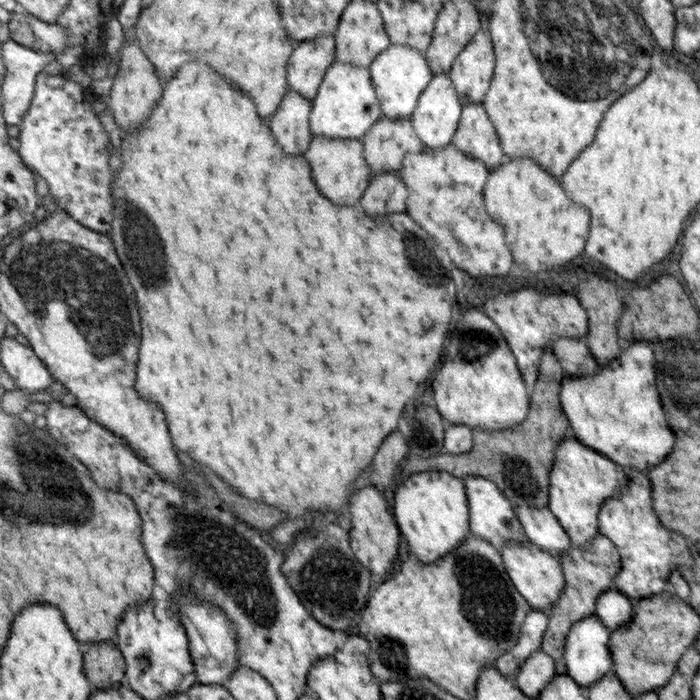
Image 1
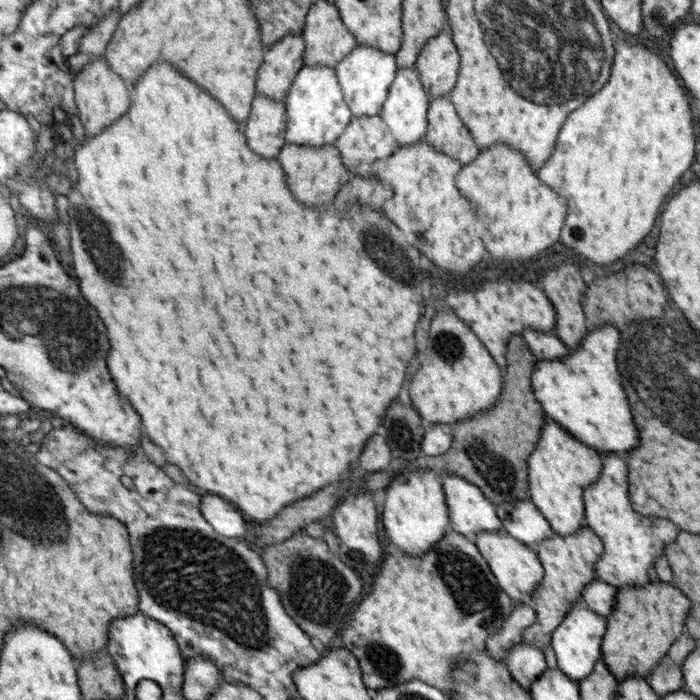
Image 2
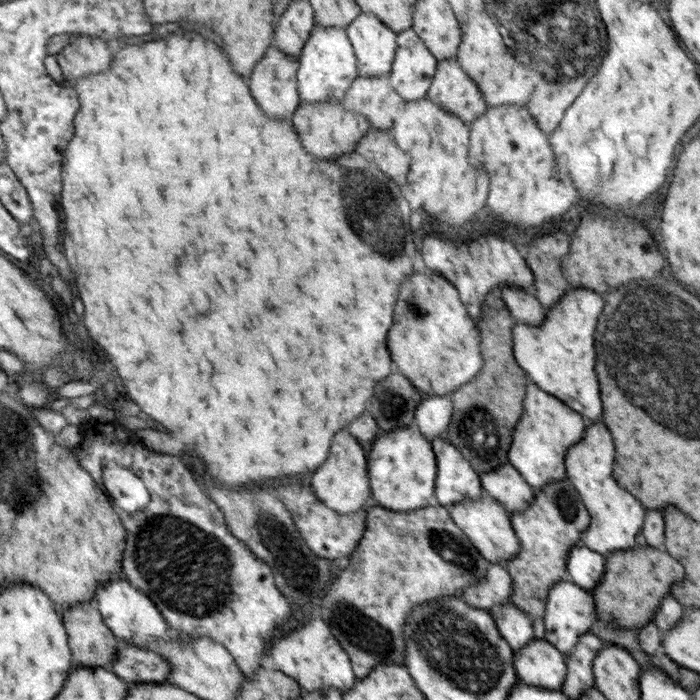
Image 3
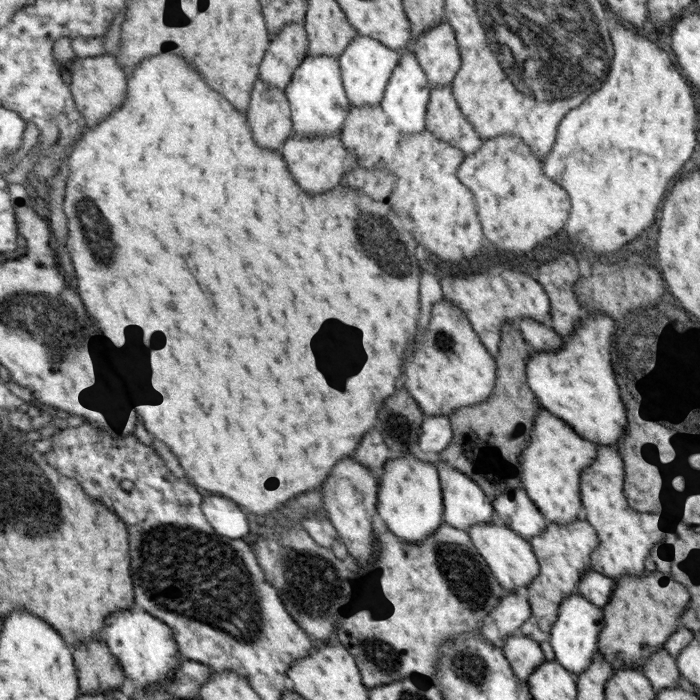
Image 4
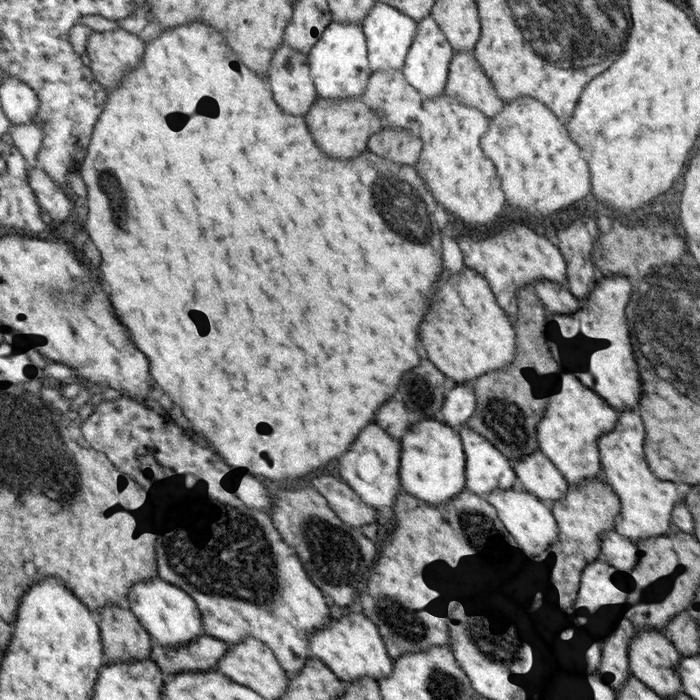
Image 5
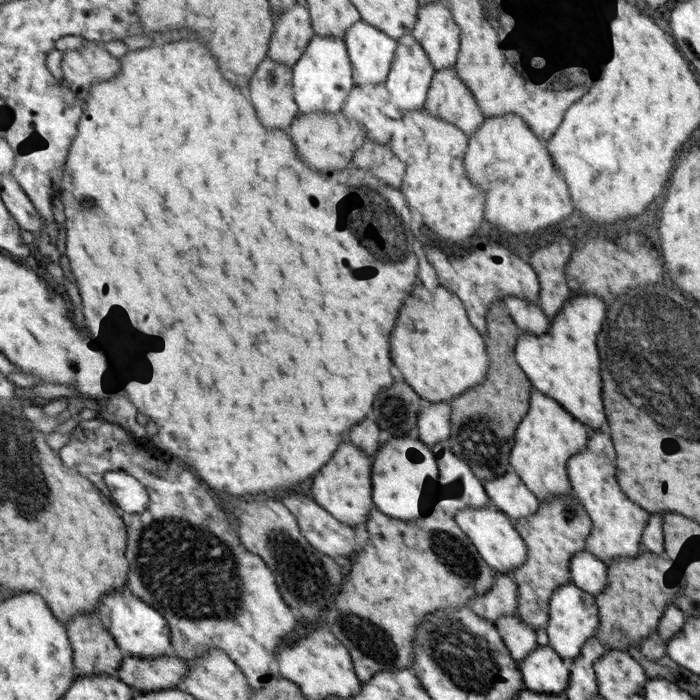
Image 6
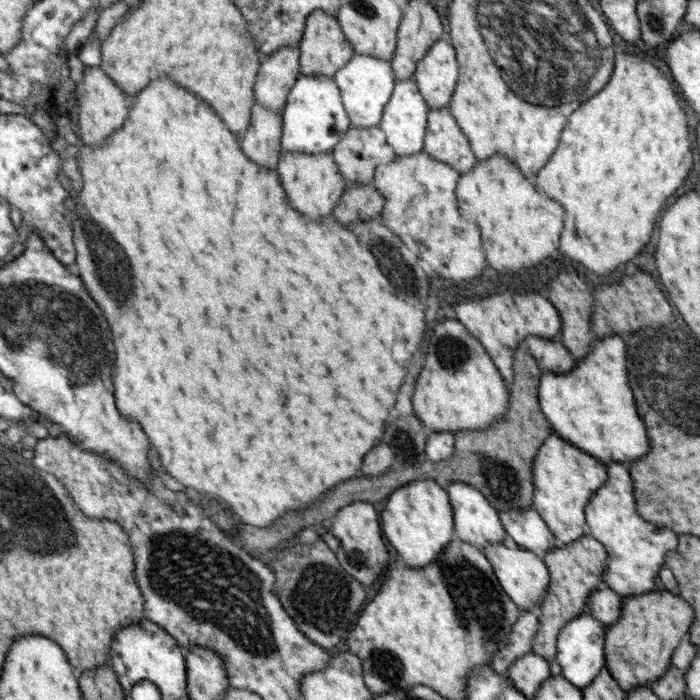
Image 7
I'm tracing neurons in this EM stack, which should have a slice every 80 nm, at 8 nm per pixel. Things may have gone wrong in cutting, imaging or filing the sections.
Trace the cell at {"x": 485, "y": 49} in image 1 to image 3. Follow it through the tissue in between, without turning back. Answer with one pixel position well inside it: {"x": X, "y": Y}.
{"x": 434, "y": 21}

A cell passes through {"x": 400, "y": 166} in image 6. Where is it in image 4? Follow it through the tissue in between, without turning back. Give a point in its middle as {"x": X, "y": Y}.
{"x": 376, "y": 183}

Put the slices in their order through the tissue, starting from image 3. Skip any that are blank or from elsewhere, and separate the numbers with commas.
3, 6, 5, 4, 2, 7, 1

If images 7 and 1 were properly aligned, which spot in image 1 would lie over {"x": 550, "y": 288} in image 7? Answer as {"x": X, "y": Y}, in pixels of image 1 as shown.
{"x": 574, "y": 280}

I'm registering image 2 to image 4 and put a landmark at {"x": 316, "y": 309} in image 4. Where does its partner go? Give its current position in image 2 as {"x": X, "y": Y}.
{"x": 316, "y": 309}

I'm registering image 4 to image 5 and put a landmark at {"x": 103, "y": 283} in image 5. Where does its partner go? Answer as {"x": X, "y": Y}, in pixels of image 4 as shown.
{"x": 80, "y": 305}

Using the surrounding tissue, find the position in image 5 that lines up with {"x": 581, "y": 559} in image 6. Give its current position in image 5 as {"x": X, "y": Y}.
{"x": 607, "y": 531}

